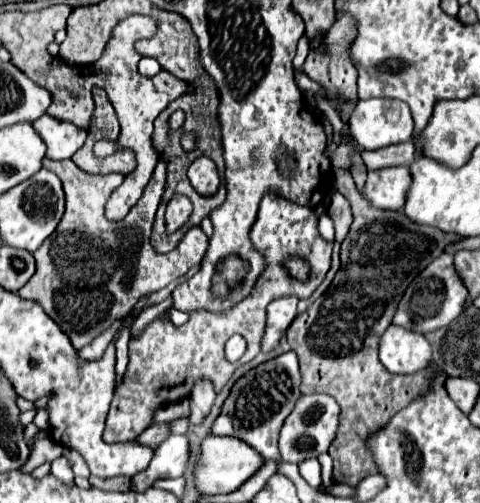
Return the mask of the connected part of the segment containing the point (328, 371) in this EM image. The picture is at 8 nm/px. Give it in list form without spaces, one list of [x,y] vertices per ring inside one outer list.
[[[336,169],[334,177],[336,189],[350,201],[354,213],[350,233],[342,241],[342,267],[330,289],[294,319],[286,337],[300,359],[302,393],[328,393],[342,409],[342,423],[328,453],[334,459],[334,481],[356,485],[356,481],[378,473],[366,439],[388,425],[404,405],[422,397],[438,375],[428,369],[414,375],[388,373],[378,361],[380,337],[388,329],[404,289],[420,269],[436,259],[446,245],[464,237],[418,225],[400,211],[376,209],[356,191],[352,175],[344,169]]]

